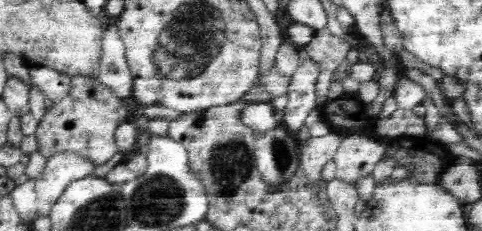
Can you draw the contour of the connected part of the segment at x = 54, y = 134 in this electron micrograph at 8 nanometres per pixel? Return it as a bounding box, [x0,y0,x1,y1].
[35,73,129,166]

